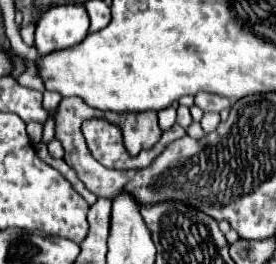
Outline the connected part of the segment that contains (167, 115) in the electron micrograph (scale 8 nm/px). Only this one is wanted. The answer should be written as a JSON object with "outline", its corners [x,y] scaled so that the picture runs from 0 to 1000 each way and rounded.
{"outline":[[[598,405],[576,420],[576,473],[583,489],[612,489],[634,466],[634,405]]]}

